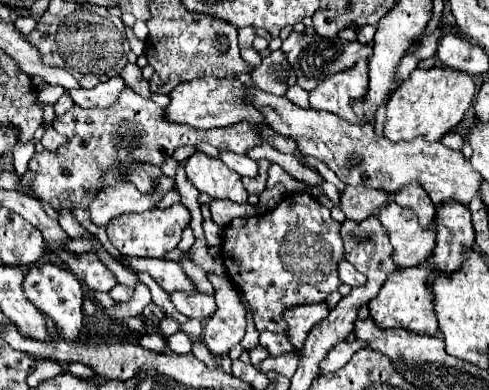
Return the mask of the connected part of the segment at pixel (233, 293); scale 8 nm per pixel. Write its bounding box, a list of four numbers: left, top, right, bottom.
[205,272,247,356]

